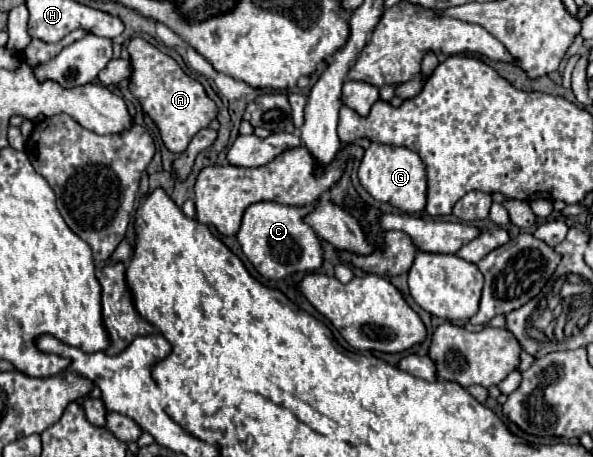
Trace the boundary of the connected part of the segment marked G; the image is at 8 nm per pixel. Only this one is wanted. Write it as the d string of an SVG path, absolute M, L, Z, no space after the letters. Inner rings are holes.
M370 143L366 149L360 169L358 169L358 179L362 187L382 203L390 203L398 207L404 213L418 213L426 205L426 171L422 165L422 159L418 153L406 149L406 147L394 147L394 145L384 145L384 143Z

